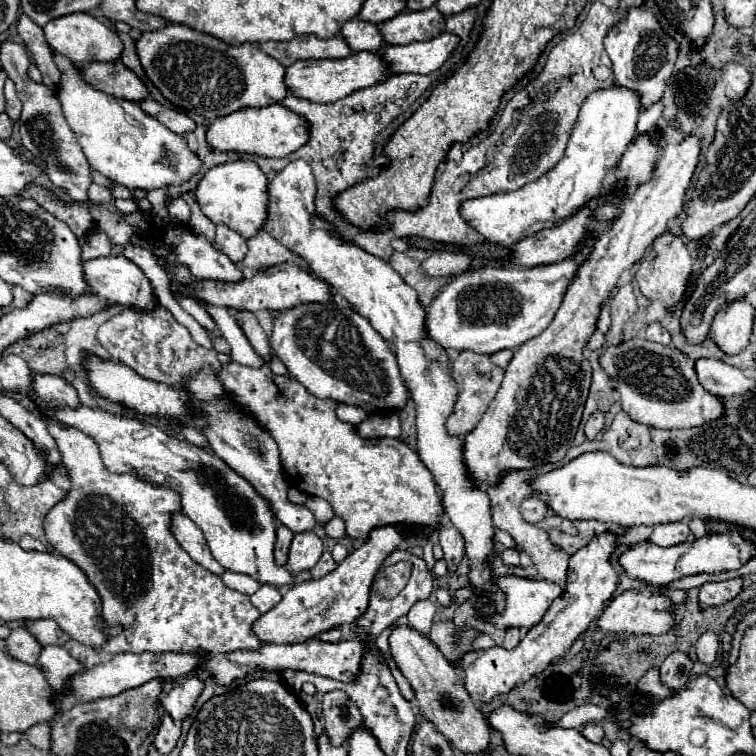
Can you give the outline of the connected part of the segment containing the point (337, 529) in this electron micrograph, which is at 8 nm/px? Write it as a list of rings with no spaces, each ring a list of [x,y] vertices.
[[[334,516],[332,520],[328,520],[326,522],[326,534],[330,538],[336,538],[336,540],[340,540],[342,536],[346,536],[346,532],[344,532],[344,520],[340,520],[338,516]]]

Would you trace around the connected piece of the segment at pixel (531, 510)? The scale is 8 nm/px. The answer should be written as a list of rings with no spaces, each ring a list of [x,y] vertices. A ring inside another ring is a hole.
[[[532,496],[532,498],[526,498],[522,502],[522,508],[520,510],[522,510],[522,516],[524,516],[526,522],[536,524],[536,522],[540,522],[540,520],[546,518],[546,512],[550,508],[548,508],[548,504],[544,500],[540,500],[538,496]]]

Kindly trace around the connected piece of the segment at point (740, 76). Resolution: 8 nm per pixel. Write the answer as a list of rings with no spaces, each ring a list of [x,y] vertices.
[[[728,62],[722,72],[724,72],[722,82],[726,88],[726,96],[730,100],[740,100],[750,88],[750,72],[738,62]]]

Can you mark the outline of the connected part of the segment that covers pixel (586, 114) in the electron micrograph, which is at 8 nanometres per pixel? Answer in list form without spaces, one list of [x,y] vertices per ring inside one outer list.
[[[610,86],[588,94],[580,108],[562,160],[536,182],[522,186],[516,192],[500,192],[482,198],[470,198],[460,204],[462,218],[480,232],[488,242],[512,246],[518,240],[540,230],[560,226],[568,216],[576,214],[588,200],[602,192],[602,178],[618,164],[626,146],[638,134],[636,122],[642,104],[638,92]]]

